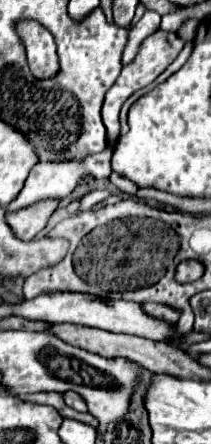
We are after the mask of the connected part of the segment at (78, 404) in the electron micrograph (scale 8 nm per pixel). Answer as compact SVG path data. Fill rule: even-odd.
M72 390L64 392L64 400L66 400L66 404L68 404L70 408L74 408L74 410L78 410L78 412L86 412L86 402L84 402L82 396L78 396L76 392L72 392Z

